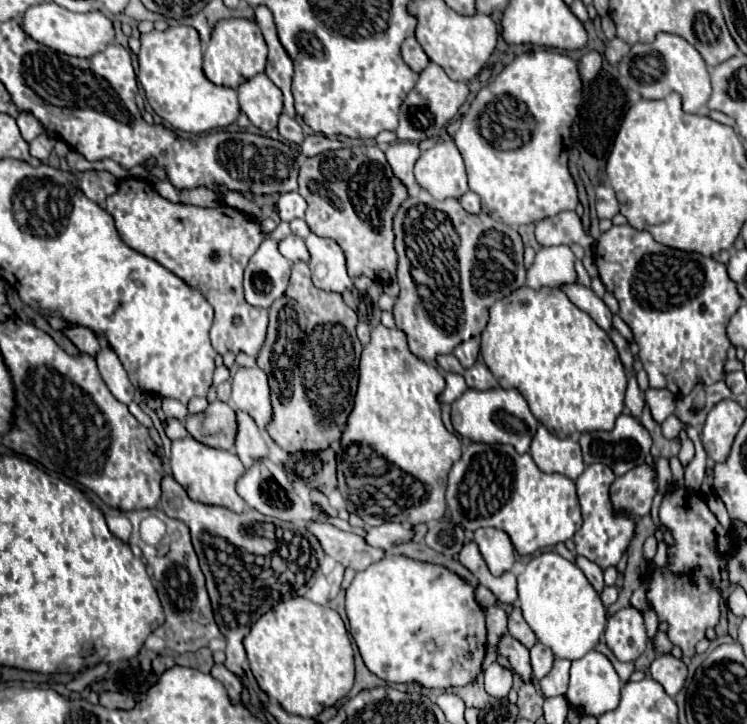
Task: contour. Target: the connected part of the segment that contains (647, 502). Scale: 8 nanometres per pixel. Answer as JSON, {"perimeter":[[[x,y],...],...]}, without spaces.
{"perimeter":[[[642,463],[640,467],[634,467],[622,477],[616,477],[616,481],[610,487],[610,497],[616,509],[626,509],[632,517],[642,517],[650,513],[652,497],[658,489],[656,469],[648,463]]]}

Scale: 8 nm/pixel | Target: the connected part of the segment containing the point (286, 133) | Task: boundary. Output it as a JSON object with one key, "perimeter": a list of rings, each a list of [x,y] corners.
{"perimeter":[[[282,113],[282,117],[280,117],[278,131],[280,131],[280,135],[282,135],[286,141],[292,141],[292,143],[296,143],[296,145],[300,145],[300,143],[304,141],[302,127],[300,127],[292,117],[288,117],[286,113]]]}

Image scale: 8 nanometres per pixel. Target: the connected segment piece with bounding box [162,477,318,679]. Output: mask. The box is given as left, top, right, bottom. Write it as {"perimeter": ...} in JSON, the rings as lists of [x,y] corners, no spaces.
{"perimeter":[[[164,477],[162,481],[162,509],[166,515],[182,519],[190,527],[192,545],[206,575],[216,623],[228,641],[224,665],[242,679],[246,661],[242,639],[248,635],[252,623],[270,607],[290,597],[306,595],[314,567],[308,565],[312,557],[302,557],[302,551],[316,555],[318,547],[310,541],[306,529],[294,527],[294,531],[290,531],[288,527],[280,527],[288,523],[260,515],[256,509],[246,509],[238,515],[226,507],[196,503],[172,477]]]}

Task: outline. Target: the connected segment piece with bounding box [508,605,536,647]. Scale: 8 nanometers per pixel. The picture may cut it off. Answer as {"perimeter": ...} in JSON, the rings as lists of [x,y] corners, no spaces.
{"perimeter":[[[516,605],[514,611],[508,615],[508,633],[510,633],[514,639],[518,639],[522,645],[526,645],[526,647],[532,647],[532,645],[536,643],[536,635],[534,635],[532,629],[528,627],[528,623],[524,621],[522,611],[520,611],[518,605]]]}

